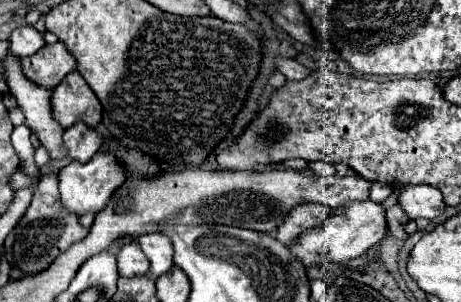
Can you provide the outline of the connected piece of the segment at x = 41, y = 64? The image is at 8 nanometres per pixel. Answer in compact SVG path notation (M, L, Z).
M56 42L46 44L36 54L22 58L22 68L32 82L46 88L56 88L68 72L76 70L76 62L72 54L68 54L68 50L62 46L62 42Z

